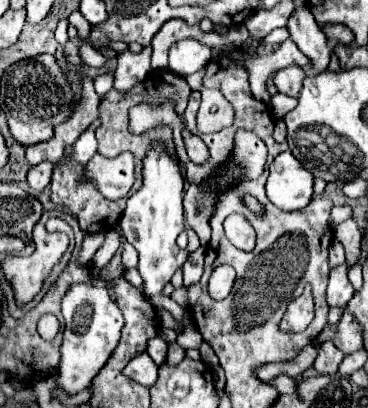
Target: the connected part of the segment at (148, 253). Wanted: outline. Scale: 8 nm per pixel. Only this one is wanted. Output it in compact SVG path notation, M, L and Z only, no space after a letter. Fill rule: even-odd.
M152 140L148 146L148 152L144 156L144 168L142 168L142 186L140 190L128 198L128 206L124 210L124 216L120 220L120 226L128 238L128 242L138 250L138 272L144 280L144 296L156 306L166 308L172 312L176 320L184 316L184 308L178 306L174 300L162 296L164 284L170 282L176 268L184 266L184 260L190 256L190 252L178 248L176 238L184 230L184 168L178 158L170 154L170 148L164 140Z

